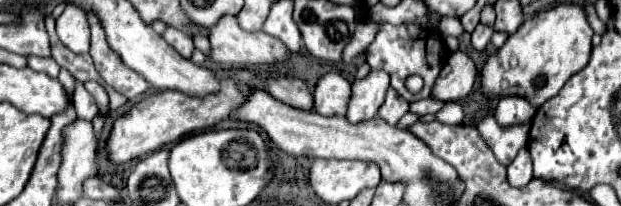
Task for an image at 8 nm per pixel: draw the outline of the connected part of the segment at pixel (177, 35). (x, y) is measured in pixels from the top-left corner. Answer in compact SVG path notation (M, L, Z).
M167 27L167 31L163 33L163 39L165 39L175 51L179 51L185 59L191 59L195 45L193 45L193 39L191 39L189 35L185 35L185 33L179 31L179 29Z

